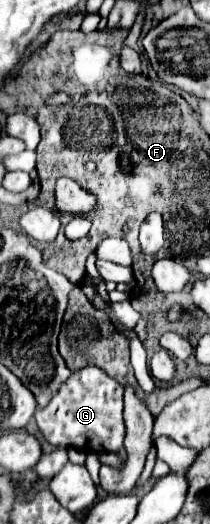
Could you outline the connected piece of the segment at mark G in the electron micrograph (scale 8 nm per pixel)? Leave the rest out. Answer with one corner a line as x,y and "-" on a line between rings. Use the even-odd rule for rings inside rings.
86,366
78,372
72,372
68,382
60,386
60,390
54,394
52,402
42,410
36,412
36,424
44,438
58,448
78,448
78,450
88,450
88,452
120,452
122,440
124,440
124,418
122,418
122,394
124,386
110,378
104,370
96,366

